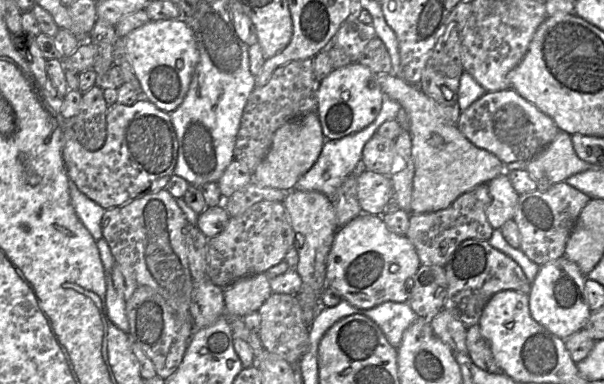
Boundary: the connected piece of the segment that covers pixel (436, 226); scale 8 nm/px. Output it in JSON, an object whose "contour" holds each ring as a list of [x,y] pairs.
{"contour":[[[481,184],[460,195],[446,209],[411,214],[406,236],[413,244],[421,265],[436,265],[445,268],[457,247],[465,240],[488,241],[493,233],[493,228],[486,217],[489,200],[488,184]]]}

